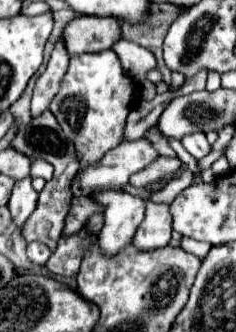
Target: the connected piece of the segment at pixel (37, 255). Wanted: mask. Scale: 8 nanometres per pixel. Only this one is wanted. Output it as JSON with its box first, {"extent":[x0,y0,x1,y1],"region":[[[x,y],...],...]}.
{"extent":[27,241,51,265],"region":[[[31,241],[27,243],[27,257],[35,263],[35,265],[45,265],[47,259],[51,257],[51,251],[45,243],[39,243],[39,241]]]}

